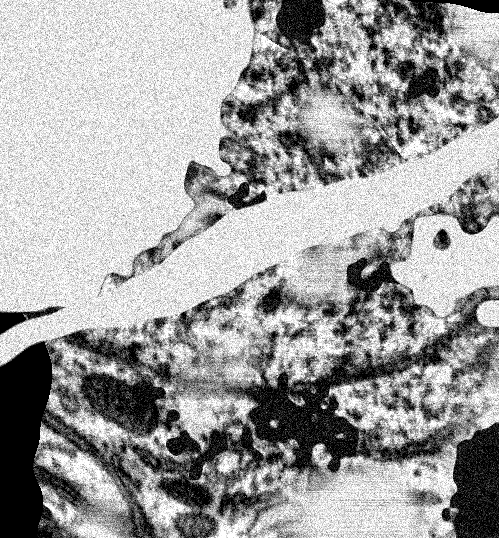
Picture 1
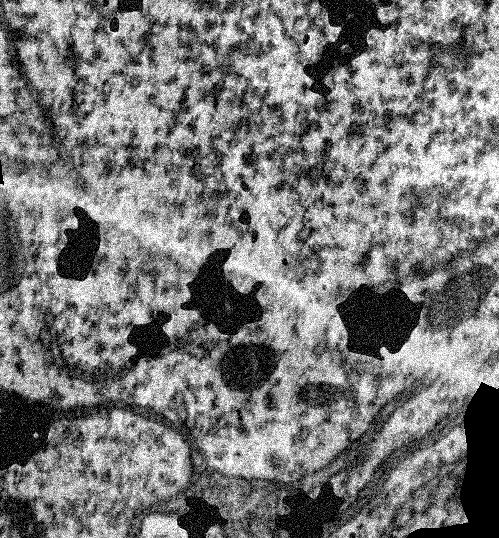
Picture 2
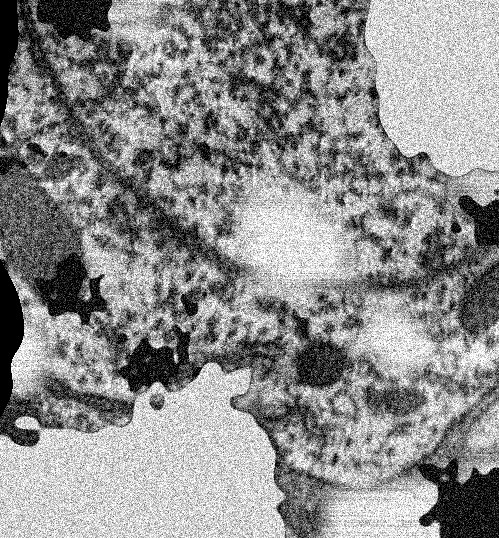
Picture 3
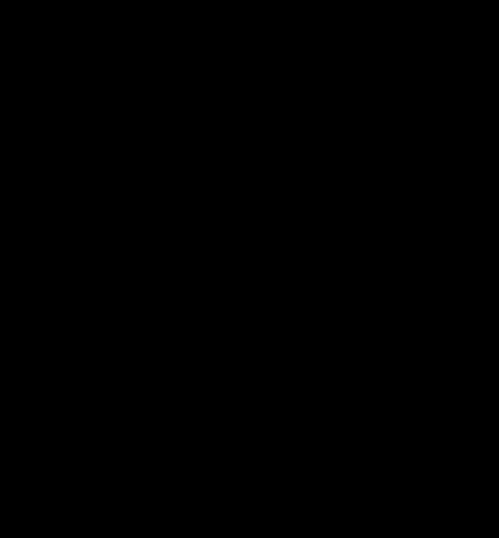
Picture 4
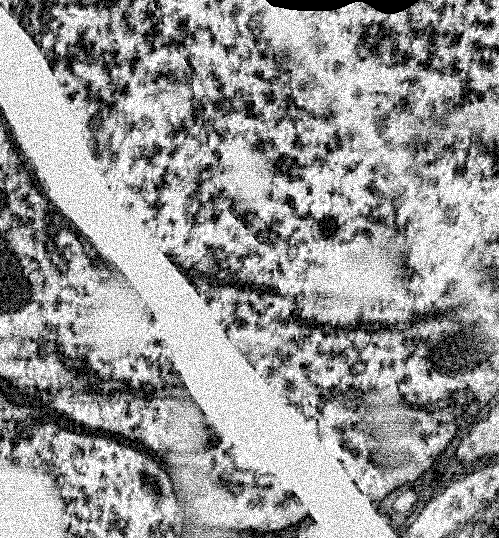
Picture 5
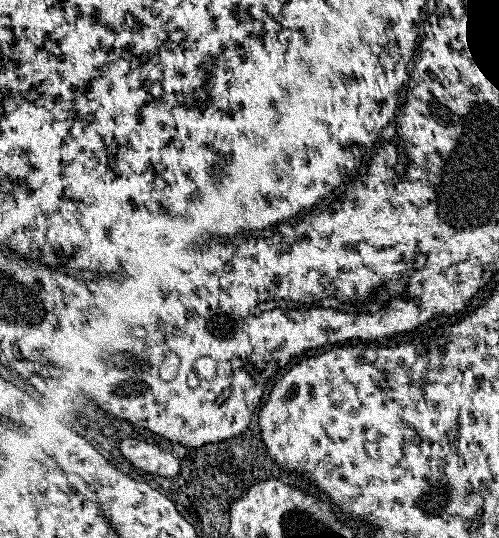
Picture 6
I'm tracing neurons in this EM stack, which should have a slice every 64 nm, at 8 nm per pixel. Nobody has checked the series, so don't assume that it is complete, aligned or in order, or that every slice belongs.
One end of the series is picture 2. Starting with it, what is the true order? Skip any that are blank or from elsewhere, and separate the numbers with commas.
2, 3, 6, 5, 1

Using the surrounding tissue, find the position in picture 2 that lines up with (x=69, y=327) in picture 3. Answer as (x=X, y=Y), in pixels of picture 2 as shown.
(x=6, y=312)

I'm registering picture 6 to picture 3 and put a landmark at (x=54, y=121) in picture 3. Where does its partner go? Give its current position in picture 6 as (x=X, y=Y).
(x=427, y=60)

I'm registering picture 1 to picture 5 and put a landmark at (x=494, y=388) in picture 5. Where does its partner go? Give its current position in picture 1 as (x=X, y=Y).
(x=93, y=438)

